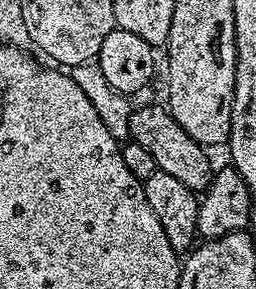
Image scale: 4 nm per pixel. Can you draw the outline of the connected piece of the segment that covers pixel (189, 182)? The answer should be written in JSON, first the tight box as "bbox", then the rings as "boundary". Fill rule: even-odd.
{"bbox":[127,105,213,192],"boundary":[[[166,105],[137,107],[127,122],[127,130],[131,133],[130,141],[139,142],[141,148],[146,148],[151,153],[156,170],[169,172],[169,176],[181,180],[185,188],[196,192],[206,190],[211,183],[213,166],[207,163],[208,151],[201,144],[197,144],[197,140],[193,140],[193,136],[189,136],[189,132],[181,128],[181,124],[177,124]]]}

